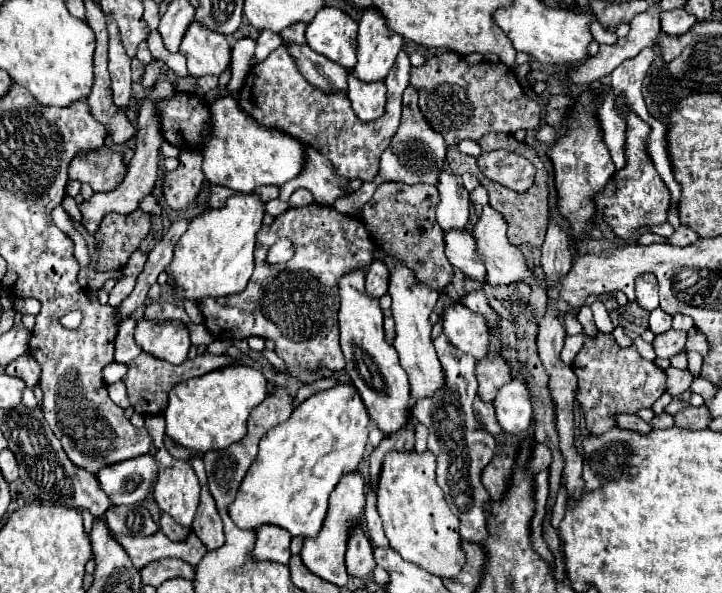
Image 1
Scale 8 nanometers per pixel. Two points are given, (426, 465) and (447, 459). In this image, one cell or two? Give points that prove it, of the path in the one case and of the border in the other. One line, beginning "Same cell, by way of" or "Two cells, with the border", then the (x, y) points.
Two cells, with the border (428, 450), (435, 455), (437, 482), (445, 495), (447, 506), (450, 507), (452, 513), (459, 519), (459, 534), (461, 538)

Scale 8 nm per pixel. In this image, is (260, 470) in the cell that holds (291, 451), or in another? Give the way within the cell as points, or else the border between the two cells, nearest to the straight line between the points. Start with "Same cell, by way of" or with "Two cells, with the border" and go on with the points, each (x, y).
Same cell, by way of (275, 463)

